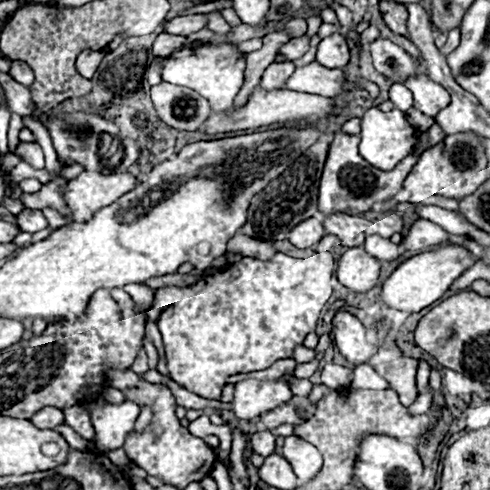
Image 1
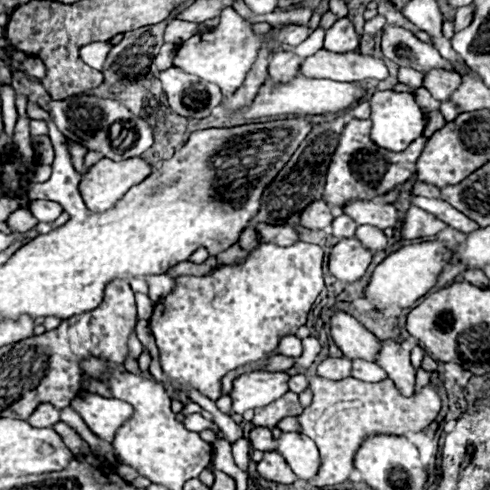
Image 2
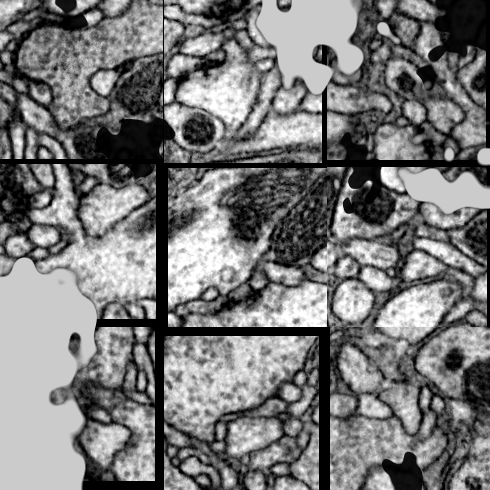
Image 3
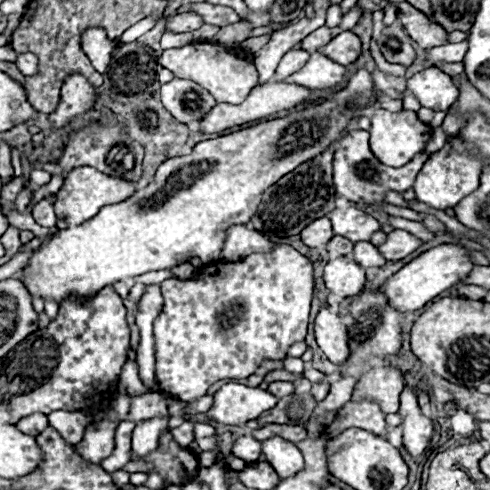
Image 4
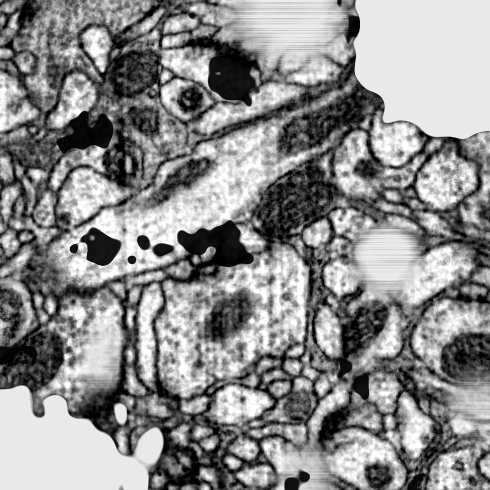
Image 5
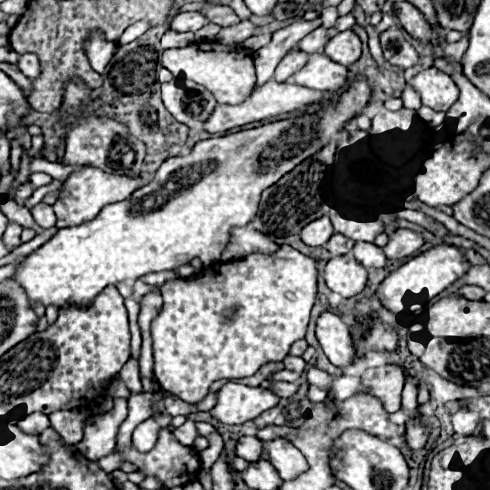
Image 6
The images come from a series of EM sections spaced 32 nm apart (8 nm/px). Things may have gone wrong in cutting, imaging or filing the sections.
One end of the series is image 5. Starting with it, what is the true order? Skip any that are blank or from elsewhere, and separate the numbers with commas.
5, 4, 6, 1, 3, 2

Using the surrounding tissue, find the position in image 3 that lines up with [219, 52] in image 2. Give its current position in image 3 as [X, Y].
[224, 87]

